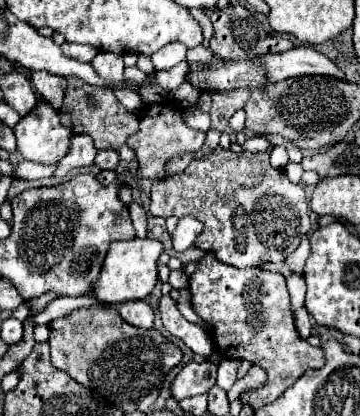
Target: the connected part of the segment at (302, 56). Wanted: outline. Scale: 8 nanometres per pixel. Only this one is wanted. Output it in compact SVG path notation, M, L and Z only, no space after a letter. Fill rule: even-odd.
M298 46L284 54L268 54L256 60L262 60L268 66L266 72L270 76L270 82L278 82L282 78L298 74L322 74L344 80L344 72L330 58L316 52L312 46Z

